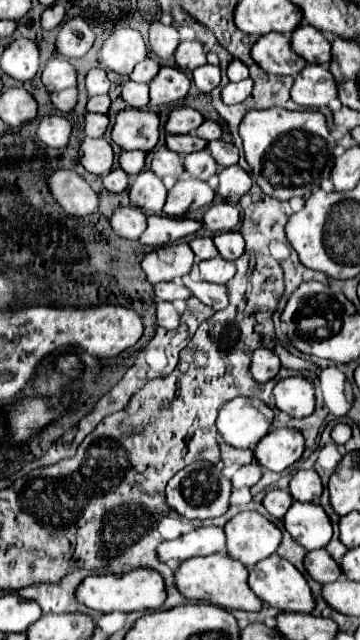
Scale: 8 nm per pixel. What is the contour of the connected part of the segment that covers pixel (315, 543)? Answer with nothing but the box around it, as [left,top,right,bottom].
[284,501,332,551]

